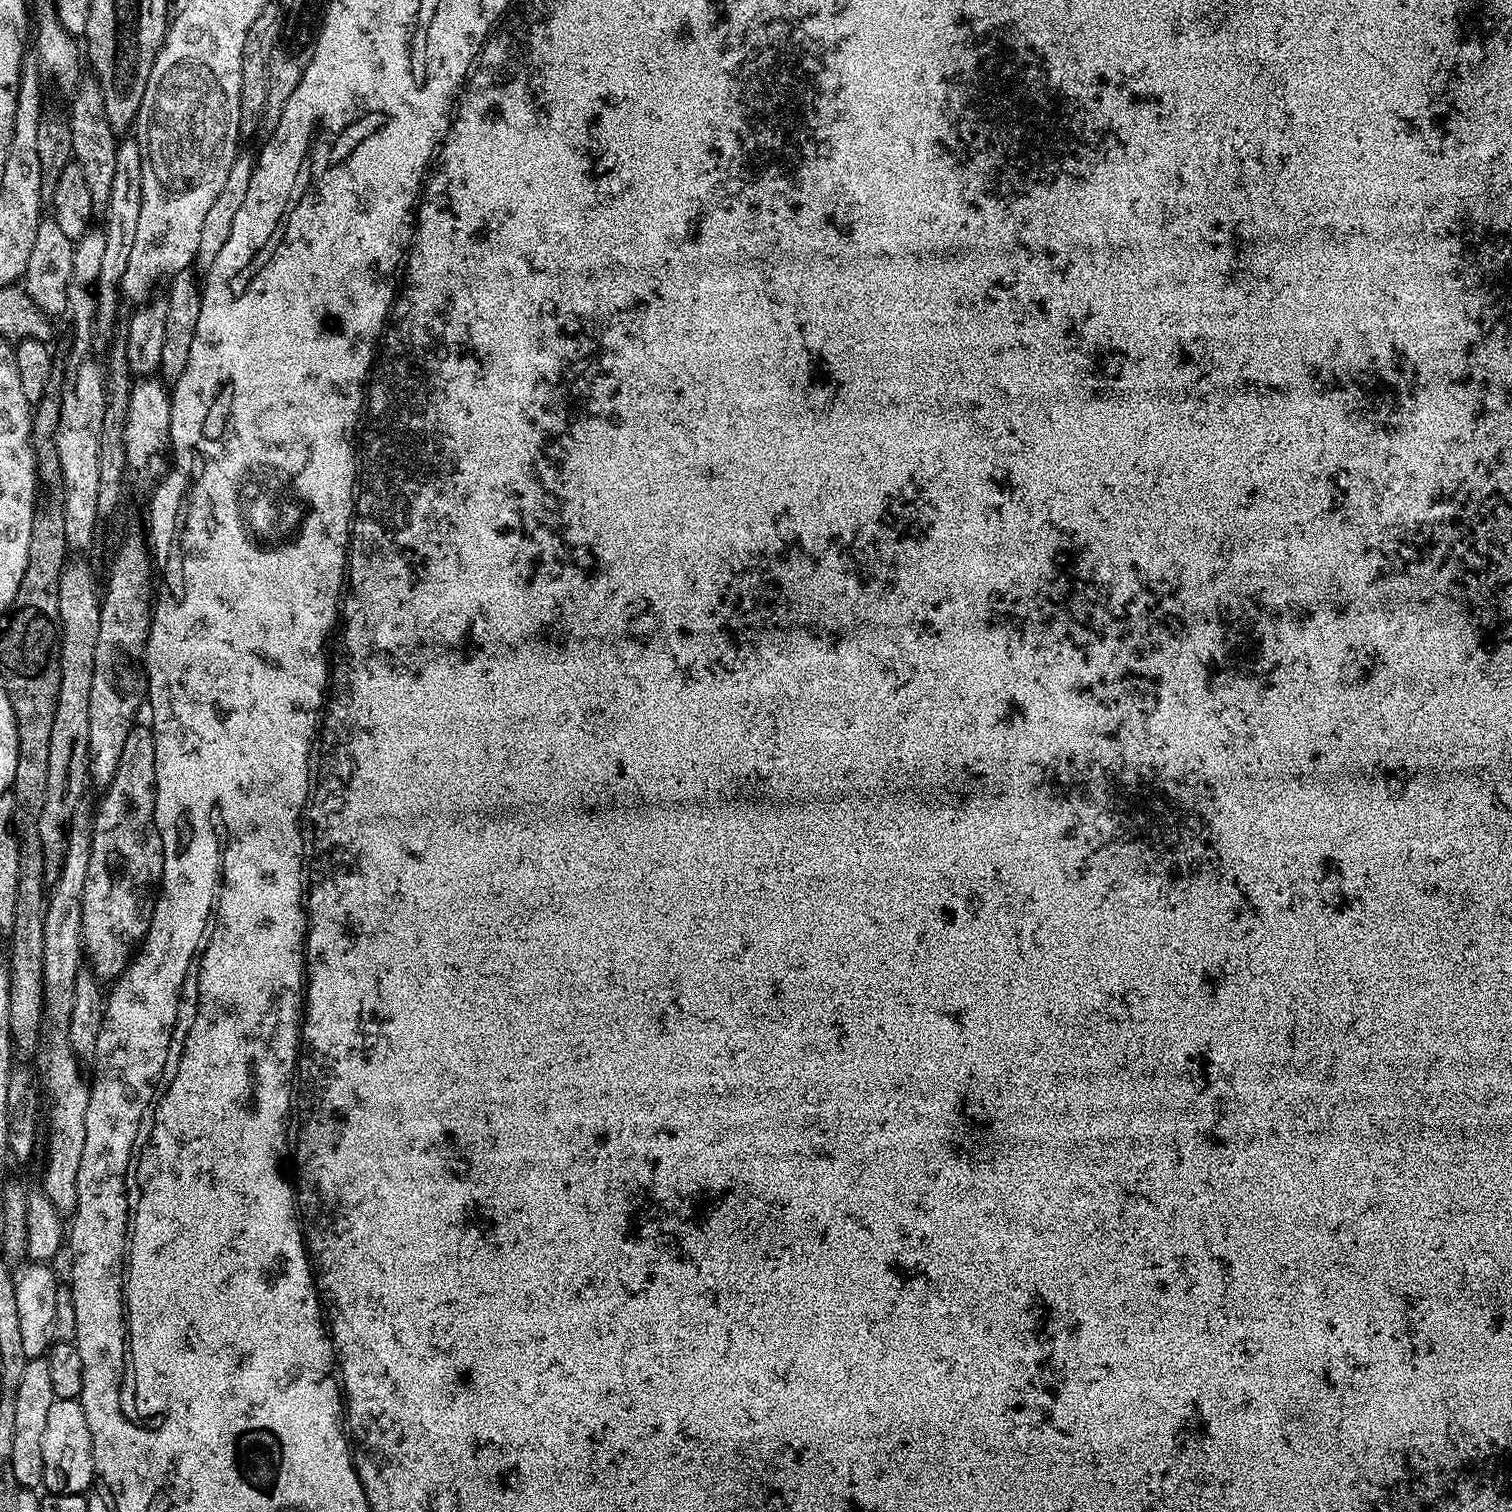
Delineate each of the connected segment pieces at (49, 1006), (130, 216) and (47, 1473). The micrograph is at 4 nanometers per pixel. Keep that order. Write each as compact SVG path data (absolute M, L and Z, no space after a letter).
M81 810L74 814L71 824L68 825L68 840L66 842L66 850L64 851L64 861L60 867L60 873L56 880L51 881L50 891L46 896L46 903L44 906L44 929L42 930L42 938L44 939L44 1011L46 1013L46 1020L49 1024L52 1023L54 1027L60 1028L60 1032L47 1033L46 1043L42 1048L42 1056L44 1052L44 1084L42 1083L43 1091L46 1093L52 1101L47 1101L46 1104L46 1116L48 1112L48 1161L44 1164L44 1184L42 1184L42 1190L46 1194L46 1198L50 1198L50 1202L54 1202L54 1206L62 1214L72 1214L76 1210L76 1183L78 1182L78 1166L82 1162L82 1146L86 1146L86 1106L88 1105L88 1094L90 1091L89 1081L84 1080L84 1076L80 1073L80 1068L82 1068L81 1061L77 1060L76 1055L72 1052L72 1047L68 1041L68 1033L64 1031L67 1029L68 1023L70 1022L70 1012L74 1010L74 978L80 972L82 967L82 961L80 961L80 952L82 956L82 941L80 939L80 927L82 924L82 890L86 890L86 870L90 866L90 850L92 849L92 830L94 827L94 816L91 811Z
M124 138L117 143L114 161L114 183L110 186L110 202L103 211L107 223L102 226L106 238L106 251L102 258L102 270L96 279L96 318L109 322L117 319L122 293L119 289L122 274L126 274L126 262L130 262L130 249L134 247L134 237L138 231L138 214L142 211L142 150L134 138Z
M56 1400L50 1406L46 1421L46 1434L42 1437L42 1466L44 1467L43 1487L49 1493L74 1494L79 1496L87 1493L88 1487L93 1487L92 1474L92 1443L90 1442L90 1426L86 1426L86 1414L82 1410L79 1400Z

